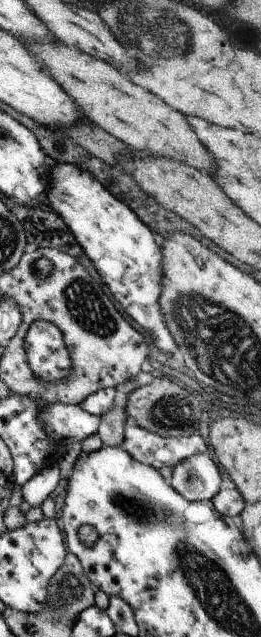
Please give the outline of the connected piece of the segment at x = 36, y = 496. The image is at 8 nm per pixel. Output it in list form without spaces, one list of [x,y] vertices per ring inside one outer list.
[[[56,463],[43,466],[20,486],[22,500],[25,500],[29,506],[40,506],[45,497],[57,486],[59,479]]]

